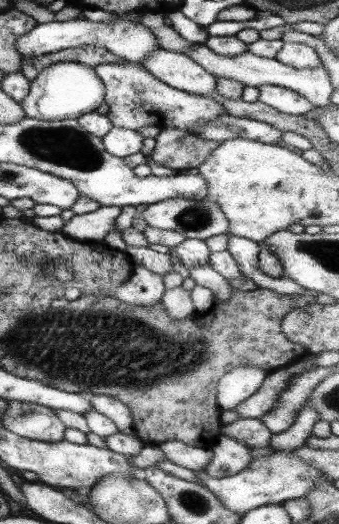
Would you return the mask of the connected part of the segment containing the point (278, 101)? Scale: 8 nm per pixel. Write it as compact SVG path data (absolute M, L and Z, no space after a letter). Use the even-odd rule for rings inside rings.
M261 85L258 91L261 103L284 114L301 116L315 109L307 98L289 89L275 85Z

